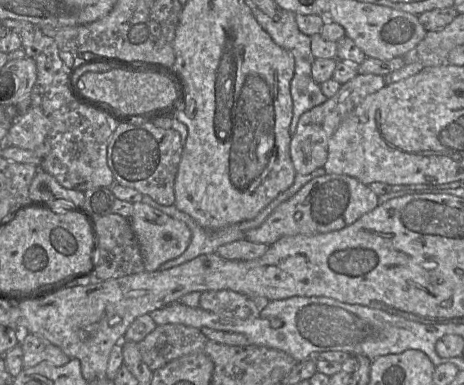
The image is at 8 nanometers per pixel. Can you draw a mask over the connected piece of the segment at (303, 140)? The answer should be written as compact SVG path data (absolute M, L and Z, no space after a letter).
M357 74L341 85L339 91L326 102L302 114L297 130L291 137L290 156L296 173L310 174L323 168L328 157L329 139L334 135L342 121L370 94L386 85L385 78L376 74Z

